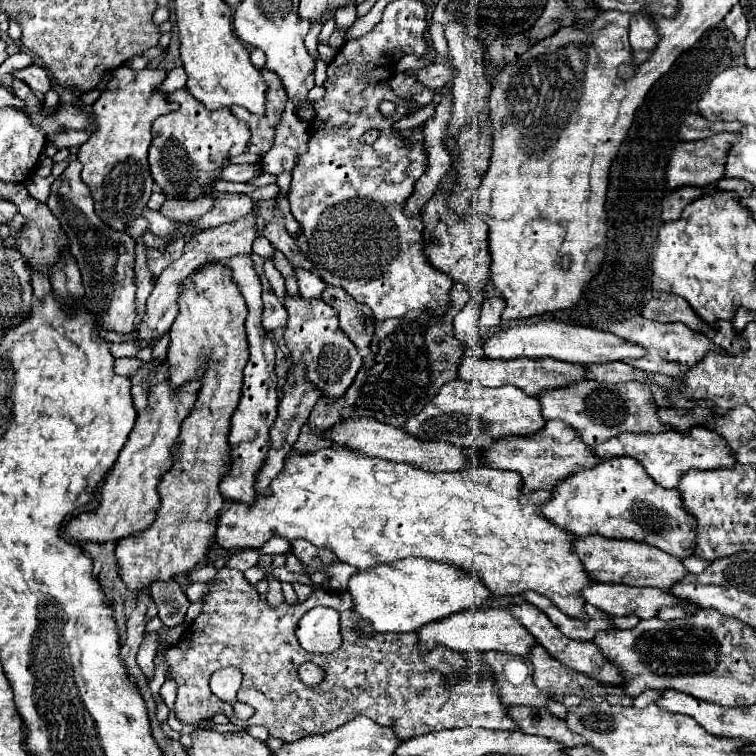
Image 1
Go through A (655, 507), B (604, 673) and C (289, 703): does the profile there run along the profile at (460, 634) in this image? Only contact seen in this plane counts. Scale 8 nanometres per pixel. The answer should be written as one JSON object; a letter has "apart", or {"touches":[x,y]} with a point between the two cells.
{"A":"apart","B":{"touches":[521,624]},"C":{"touches":[435,648]}}

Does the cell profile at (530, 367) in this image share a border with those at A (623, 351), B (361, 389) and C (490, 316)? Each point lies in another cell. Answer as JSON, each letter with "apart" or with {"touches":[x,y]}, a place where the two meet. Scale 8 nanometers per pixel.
{"A":{"touches":[534,358]},"B":{"touches":[457,365]},"C":"apart"}

